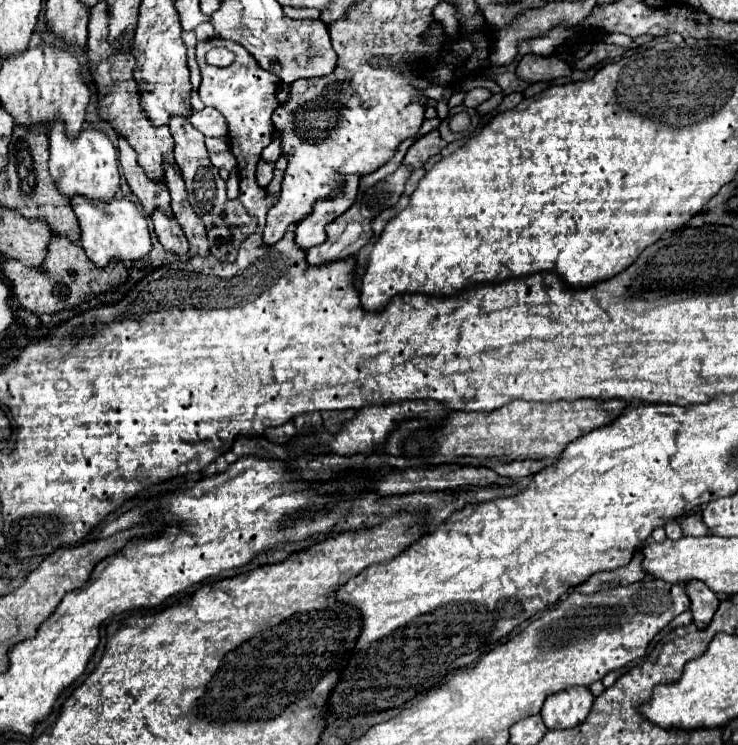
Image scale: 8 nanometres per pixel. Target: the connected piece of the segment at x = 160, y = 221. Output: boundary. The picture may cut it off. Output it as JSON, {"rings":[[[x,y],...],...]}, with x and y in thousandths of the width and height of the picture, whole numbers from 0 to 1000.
{"rings":[[[207,285],[207,301],[210,301],[210,314],[215,325],[226,338],[240,344],[251,344],[256,338],[253,319],[237,293],[226,293],[221,285]]]}

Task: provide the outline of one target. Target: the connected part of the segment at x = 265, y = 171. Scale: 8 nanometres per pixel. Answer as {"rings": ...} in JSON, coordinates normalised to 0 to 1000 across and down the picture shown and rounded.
{"rings":[[[356,212],[348,217],[348,244],[354,252],[359,252],[370,242],[370,226],[370,217],[362,217]]]}

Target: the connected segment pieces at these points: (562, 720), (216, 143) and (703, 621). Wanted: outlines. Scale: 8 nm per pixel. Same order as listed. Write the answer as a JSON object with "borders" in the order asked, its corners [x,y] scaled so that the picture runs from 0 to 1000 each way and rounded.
{"borders":[[[[774,921],[747,932],[733,953],[736,969],[741,977],[779,977],[795,964],[804,940],[795,921]]],[[[278,185],[278,193],[280,193],[280,201],[283,204],[305,204],[310,201],[309,185]]],[[[944,779],[931,781],[928,795],[936,805],[939,835],[944,838],[944,843],[955,843],[963,835],[966,824],[972,821],[972,813],[974,813],[972,800],[953,781],[944,781]]]]}

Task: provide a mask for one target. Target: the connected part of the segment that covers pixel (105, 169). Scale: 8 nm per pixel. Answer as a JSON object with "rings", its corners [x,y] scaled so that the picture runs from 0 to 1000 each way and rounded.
{"rings":[[[75,164],[66,180],[66,231],[83,260],[91,266],[115,263],[131,271],[150,271],[161,255],[161,217],[159,201],[150,188],[126,172],[112,174],[104,185],[93,188],[88,180],[88,169]]]}

